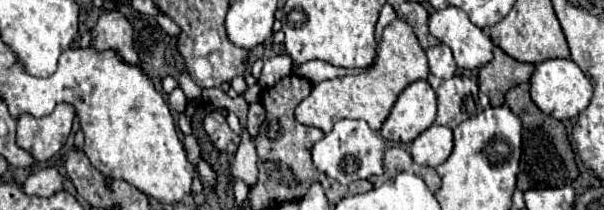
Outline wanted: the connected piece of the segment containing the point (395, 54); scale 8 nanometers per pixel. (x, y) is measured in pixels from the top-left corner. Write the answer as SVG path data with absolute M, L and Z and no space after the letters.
M396 18L384 28L376 64L366 74L332 78L332 80L314 84L310 96L298 104L296 120L304 126L314 126L314 128L320 128L322 132L330 132L336 120L358 118L358 120L366 120L372 130L380 130L398 94L408 84L426 76L428 76L428 60L424 50L414 38L414 32L410 30L410 26L400 18Z

